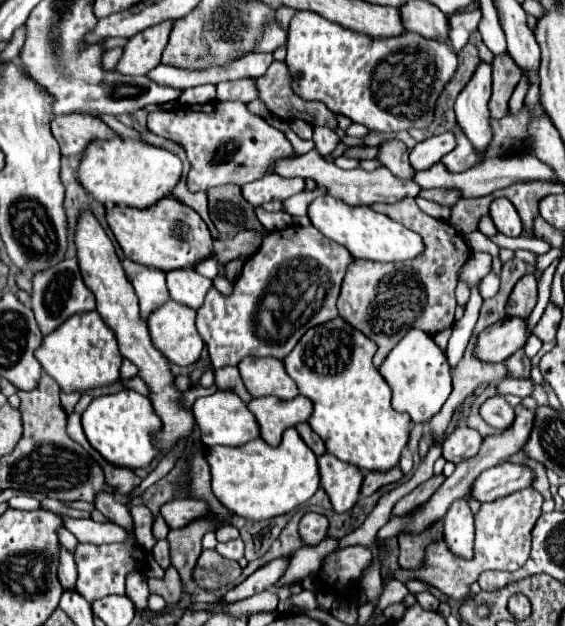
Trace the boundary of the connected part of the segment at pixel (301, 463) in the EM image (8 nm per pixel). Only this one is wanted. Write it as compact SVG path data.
M295 428L285 430L277 448L269 446L263 438L243 446L211 446L207 448L207 462L211 466L215 498L245 520L267 520L287 514L307 502L319 488L317 456Z

